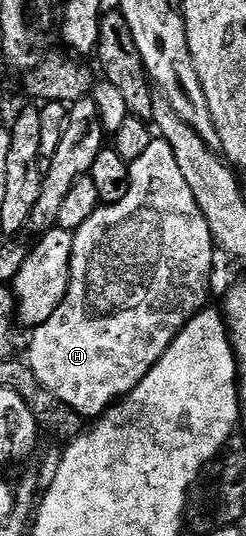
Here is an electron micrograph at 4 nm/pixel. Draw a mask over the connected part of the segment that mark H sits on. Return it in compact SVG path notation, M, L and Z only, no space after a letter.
M151 140L147 150L134 161L129 162L129 166L130 186L124 199L120 199L115 205L102 205L74 233L74 246L70 252L70 282L64 299L43 325L33 326L31 333L34 334L30 337L30 350L24 354L31 371L36 375L36 379L40 379L42 386L74 409L83 419L101 418L114 402L122 400L142 382L144 375L148 375L150 368L160 360L167 347L174 342L178 331L186 326L190 318L202 312L207 304L206 292L210 289L210 272L214 269L214 253L216 254L214 240L196 199L192 199L192 190L188 188L188 183L184 183L184 174L176 164L176 155L169 141Z

